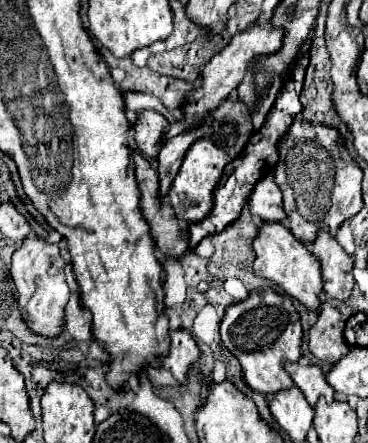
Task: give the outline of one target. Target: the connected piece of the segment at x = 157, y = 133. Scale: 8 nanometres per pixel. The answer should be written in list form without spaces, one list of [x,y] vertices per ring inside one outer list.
[[[152,109],[140,111],[140,115],[134,123],[134,129],[136,129],[136,145],[144,157],[156,159],[162,139],[166,141],[164,135],[166,135],[168,127],[170,127],[170,123],[166,121],[164,115],[160,115]]]

